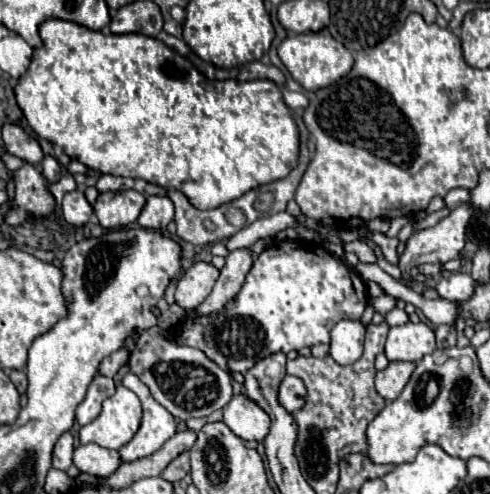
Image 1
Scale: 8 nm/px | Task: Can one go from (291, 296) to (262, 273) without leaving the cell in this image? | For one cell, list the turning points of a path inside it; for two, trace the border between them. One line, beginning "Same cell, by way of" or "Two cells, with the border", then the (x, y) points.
Same cell, by way of (293, 291)

